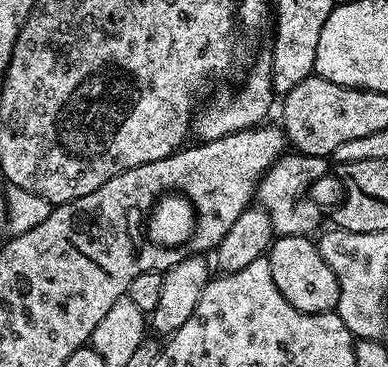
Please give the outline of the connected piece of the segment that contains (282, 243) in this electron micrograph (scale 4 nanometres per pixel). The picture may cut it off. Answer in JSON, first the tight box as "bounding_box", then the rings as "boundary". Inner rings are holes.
{"bounding_box":[265,235,339,315],"boundary":[[[280,235],[271,244],[265,258],[273,269],[273,285],[281,289],[281,297],[293,305],[293,309],[310,315],[335,311],[339,306],[339,282],[319,252],[319,244],[307,235]]]}

